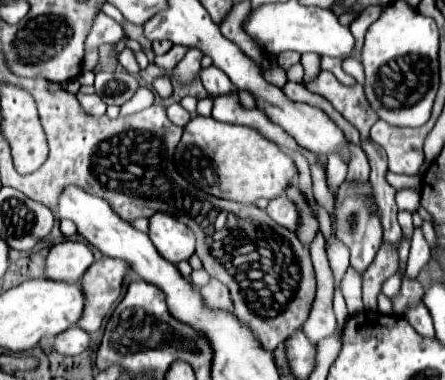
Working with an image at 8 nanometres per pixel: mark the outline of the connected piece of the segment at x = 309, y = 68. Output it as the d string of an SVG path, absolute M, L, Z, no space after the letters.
M308 53L308 55L302 55L302 65L304 65L304 81L310 81L312 77L316 77L316 71L320 71L320 57L314 55L314 53Z

